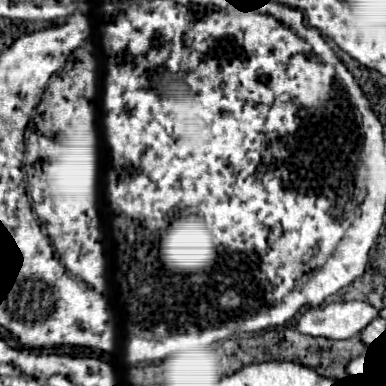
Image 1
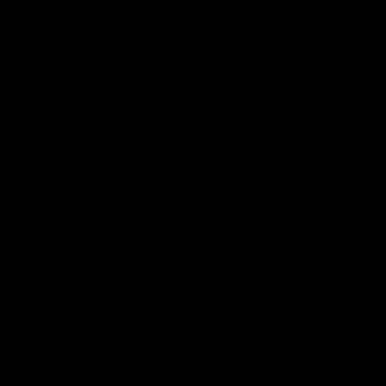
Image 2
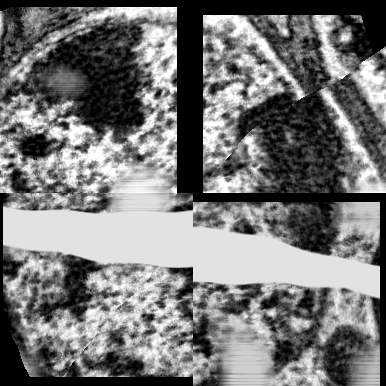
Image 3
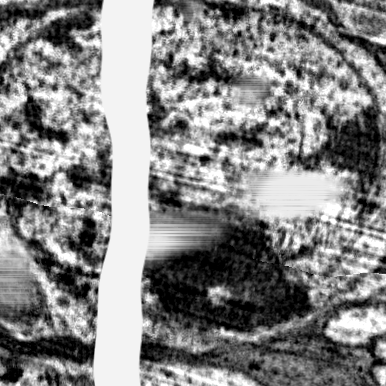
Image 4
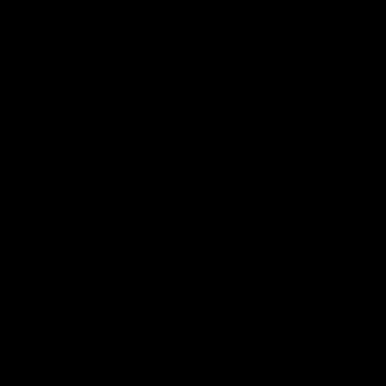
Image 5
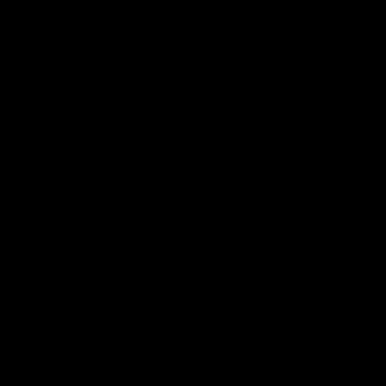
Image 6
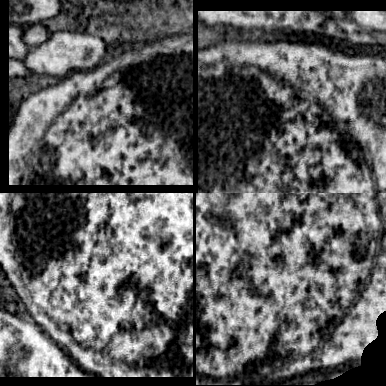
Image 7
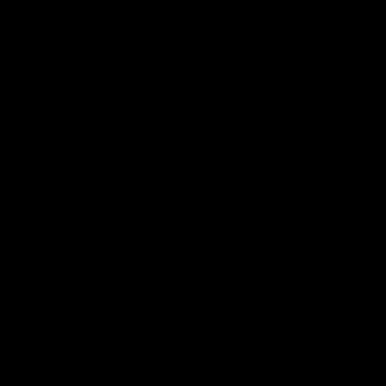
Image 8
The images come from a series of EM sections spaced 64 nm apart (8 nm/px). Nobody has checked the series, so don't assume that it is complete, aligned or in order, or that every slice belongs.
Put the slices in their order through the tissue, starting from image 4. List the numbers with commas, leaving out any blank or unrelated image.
4, 7, 1, 3

